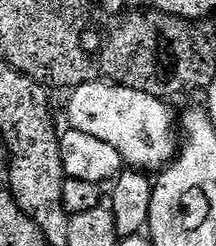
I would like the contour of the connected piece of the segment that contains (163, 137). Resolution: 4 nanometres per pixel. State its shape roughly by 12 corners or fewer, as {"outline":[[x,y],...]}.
{"outline":[[107,82],[71,89],[73,132],[110,142],[136,170],[173,159],[159,96]]}

